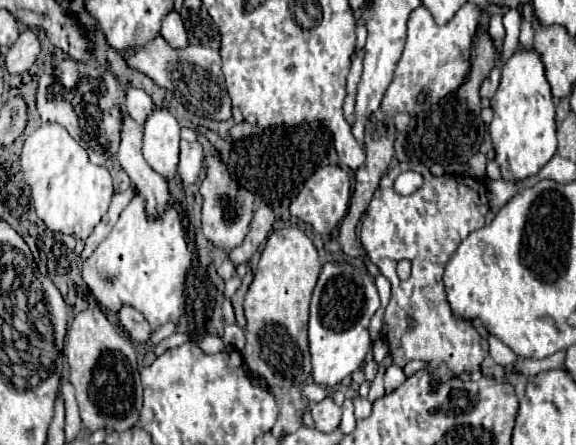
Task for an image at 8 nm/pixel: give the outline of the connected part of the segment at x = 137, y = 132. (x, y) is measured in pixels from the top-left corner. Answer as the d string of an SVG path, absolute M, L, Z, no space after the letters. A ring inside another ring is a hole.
M121 110L121 144L119 144L119 162L123 170L129 174L131 182L139 190L139 194L147 200L147 210L157 216L167 208L169 204L169 190L167 180L159 176L143 158L141 154L141 142L143 142L143 130L141 126L125 112Z

